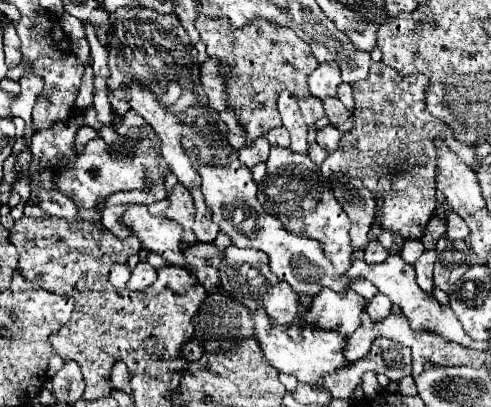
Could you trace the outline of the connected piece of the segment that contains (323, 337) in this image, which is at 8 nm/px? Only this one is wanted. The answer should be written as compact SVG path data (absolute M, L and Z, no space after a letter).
M258 309L252 313L254 319L254 337L258 339L266 359L270 361L270 365L274 365L280 373L288 373L294 375L298 381L302 383L318 383L320 379L324 379L324 375L334 375L338 369L350 367L348 361L344 359L344 347L346 347L346 339L340 333L334 331L318 331L314 327L306 327L302 331L304 341L302 343L294 343L288 335L286 335L286 325L274 325L268 315Z

